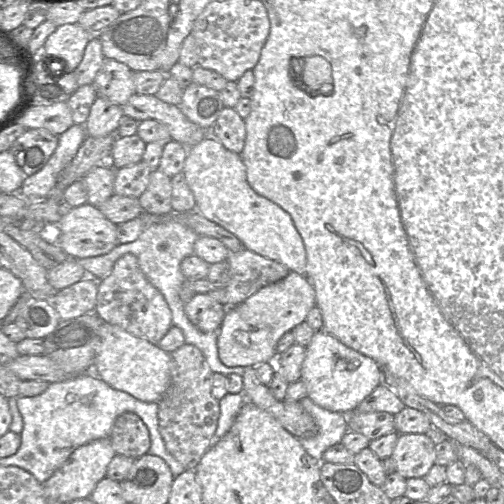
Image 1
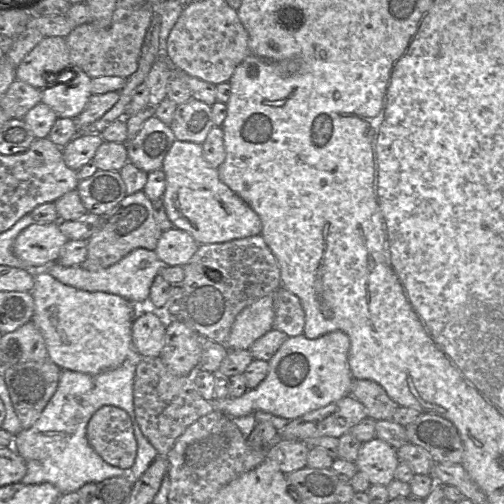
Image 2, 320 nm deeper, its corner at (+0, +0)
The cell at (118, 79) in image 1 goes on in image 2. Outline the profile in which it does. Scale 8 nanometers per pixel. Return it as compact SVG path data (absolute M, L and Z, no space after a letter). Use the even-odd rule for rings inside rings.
M78 67L65 71L68 74L61 72L55 75L56 83L53 83L52 76L47 76L52 85L41 90L41 102L48 105L58 118L75 119L92 95L91 78Z

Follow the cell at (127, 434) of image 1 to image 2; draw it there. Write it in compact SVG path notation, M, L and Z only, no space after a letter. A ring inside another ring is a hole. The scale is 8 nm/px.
M111 405L99 408L88 422L86 437L106 463L125 471L133 466L137 441L131 419L123 409Z

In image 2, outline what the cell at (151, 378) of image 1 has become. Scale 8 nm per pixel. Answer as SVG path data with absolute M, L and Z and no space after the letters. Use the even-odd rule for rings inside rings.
M45 269L35 271L34 287L30 291L35 303L35 311L30 321L41 332L48 351L48 358L62 370L72 370L90 375L115 369L128 358L134 356L132 324L140 307L115 294L101 291L85 291L58 281Z

